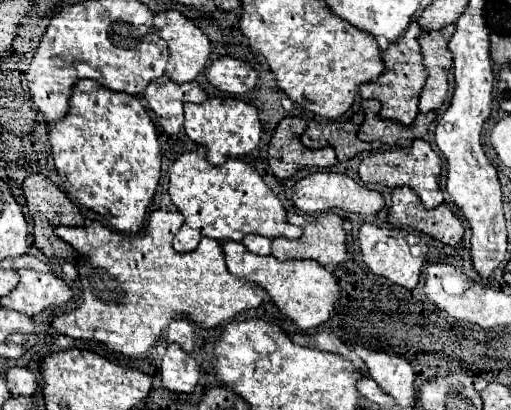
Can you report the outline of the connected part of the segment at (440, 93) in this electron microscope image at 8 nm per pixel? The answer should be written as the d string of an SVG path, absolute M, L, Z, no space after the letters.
M449 24L441 30L433 30L427 34L421 34L419 44L423 52L423 64L427 68L427 82L419 96L419 110L439 110L447 98L449 92L449 76L451 76L451 52L447 48L447 42L453 35L455 24Z

